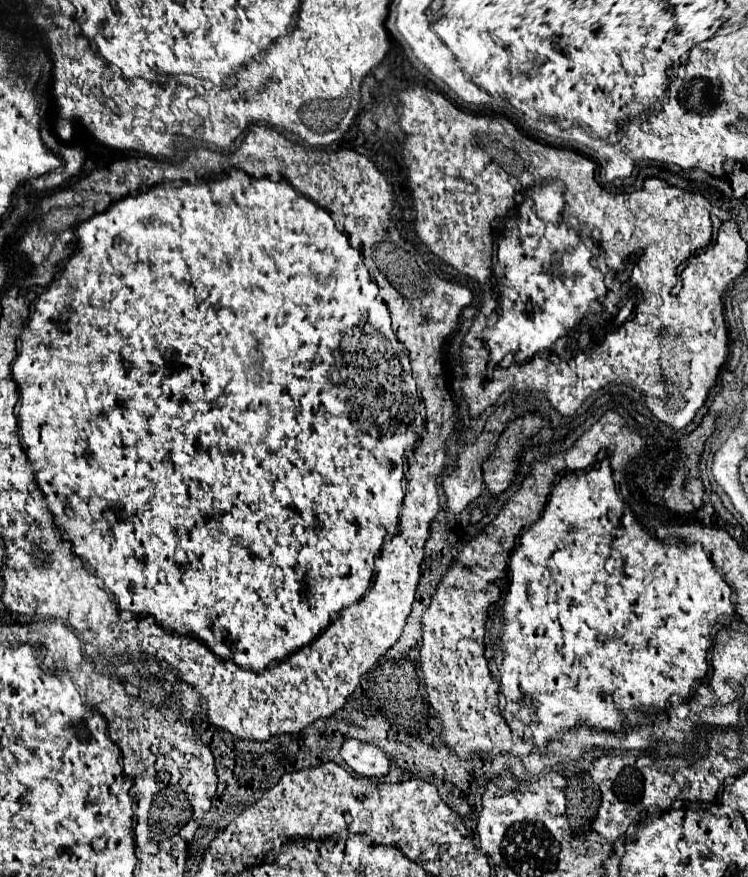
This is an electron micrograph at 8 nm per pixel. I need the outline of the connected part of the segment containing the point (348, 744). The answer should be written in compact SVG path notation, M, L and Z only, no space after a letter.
M349 738L341 746L341 758L345 764L365 778L381 778L389 772L389 758L373 744Z

